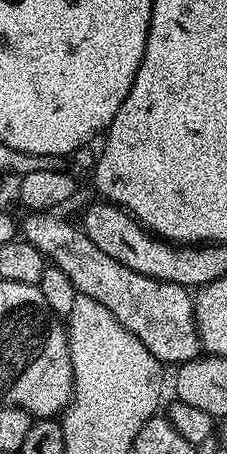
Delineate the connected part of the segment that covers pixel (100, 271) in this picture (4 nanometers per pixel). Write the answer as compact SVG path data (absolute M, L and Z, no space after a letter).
M32 210L24 215L20 222L23 239L32 242L55 267L62 269L71 278L79 295L90 297L108 309L157 360L177 366L201 355L199 334L195 330L193 297L189 289L181 284L148 278L129 269L96 246L79 225L73 225L58 214Z

